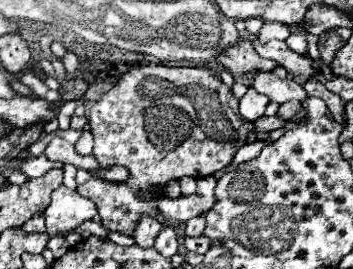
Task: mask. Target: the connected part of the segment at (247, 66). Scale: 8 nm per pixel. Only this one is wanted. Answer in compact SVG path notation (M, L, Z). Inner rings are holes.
M238 41L218 55L218 65L226 67L232 75L242 75L242 73L250 73L250 71L252 73L254 71L272 71L278 63L272 63L272 61L256 55L250 41Z

